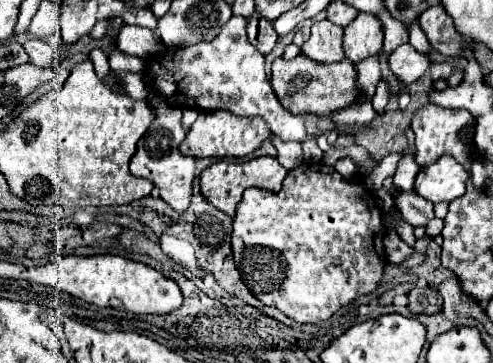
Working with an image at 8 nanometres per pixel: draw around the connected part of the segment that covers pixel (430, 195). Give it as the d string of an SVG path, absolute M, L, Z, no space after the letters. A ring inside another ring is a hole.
M442 156L428 168L420 168L414 190L434 204L442 200L452 202L454 198L464 194L466 178L470 178L470 174L460 162L450 156Z

